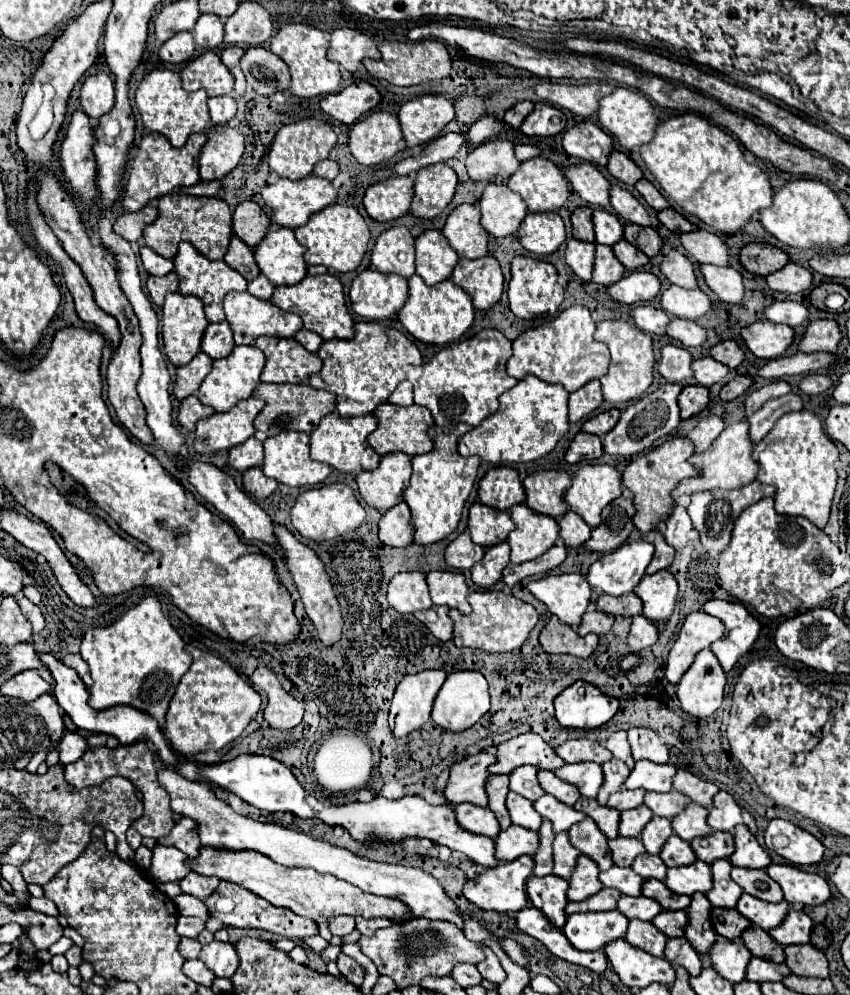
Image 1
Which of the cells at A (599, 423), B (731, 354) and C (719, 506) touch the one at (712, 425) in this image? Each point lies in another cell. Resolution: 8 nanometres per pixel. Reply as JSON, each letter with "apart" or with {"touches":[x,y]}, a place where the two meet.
{"A":"apart","B":"apart","C":"apart"}

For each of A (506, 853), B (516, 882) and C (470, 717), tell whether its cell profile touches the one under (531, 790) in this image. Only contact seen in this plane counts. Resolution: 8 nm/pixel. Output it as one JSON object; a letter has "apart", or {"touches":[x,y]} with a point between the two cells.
{"A":"apart","B":"apart","C":"apart"}

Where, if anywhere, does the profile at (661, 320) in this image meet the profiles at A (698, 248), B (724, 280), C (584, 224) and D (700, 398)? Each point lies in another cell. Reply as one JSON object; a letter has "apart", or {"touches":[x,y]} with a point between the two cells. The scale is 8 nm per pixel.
{"A":"apart","B":"apart","C":"apart","D":"apart"}

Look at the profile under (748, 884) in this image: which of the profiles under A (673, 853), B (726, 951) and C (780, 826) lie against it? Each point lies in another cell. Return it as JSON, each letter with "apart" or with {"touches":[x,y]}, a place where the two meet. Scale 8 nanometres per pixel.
{"A":"apart","B":"apart","C":"apart"}

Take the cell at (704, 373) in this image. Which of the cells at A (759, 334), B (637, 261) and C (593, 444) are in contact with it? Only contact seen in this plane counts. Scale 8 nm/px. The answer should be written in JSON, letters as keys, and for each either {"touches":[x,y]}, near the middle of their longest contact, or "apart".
{"A":"apart","B":"apart","C":"apart"}

